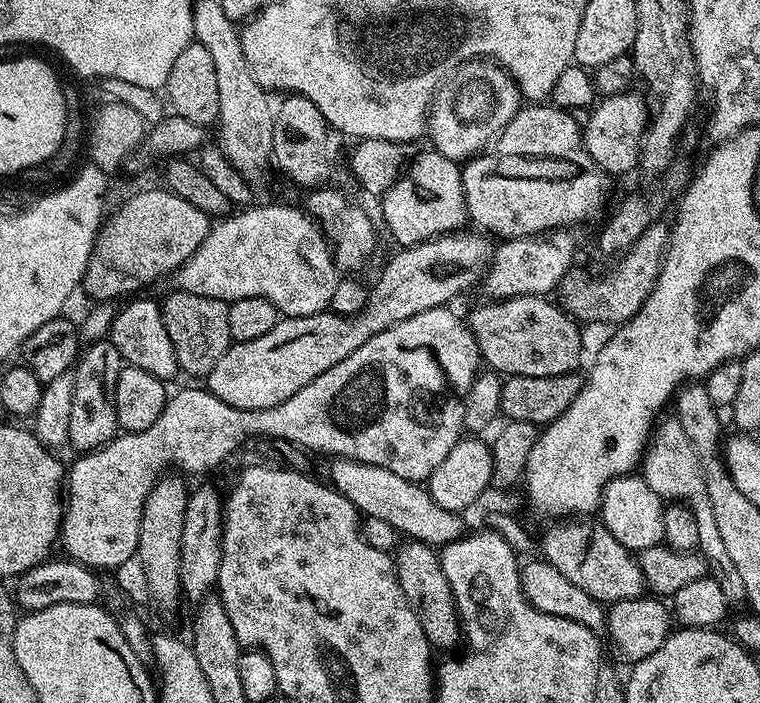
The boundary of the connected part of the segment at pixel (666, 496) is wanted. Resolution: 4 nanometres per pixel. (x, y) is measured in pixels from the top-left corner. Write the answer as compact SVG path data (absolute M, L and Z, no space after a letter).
M675 418L663 420L655 425L654 435L644 453L642 461L644 481L650 486L650 490L654 490L654 494L660 496L661 500L685 504L690 509L694 514L694 522L698 525L698 551L722 586L722 594L726 594L730 602L743 601L742 577L738 574L738 570L734 570L734 562L730 562L730 554L722 543L718 521L715 520L714 510L710 507L710 494L706 494L704 467L700 464L698 454L690 438L686 438L686 430L682 430L680 423Z

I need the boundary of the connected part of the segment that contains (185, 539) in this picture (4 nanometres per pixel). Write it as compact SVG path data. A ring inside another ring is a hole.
M200 488L191 493L186 506L186 522L182 522L182 542L180 543L180 590L193 602L200 602L213 591L218 570L222 562L222 538L224 537L224 500L212 488Z

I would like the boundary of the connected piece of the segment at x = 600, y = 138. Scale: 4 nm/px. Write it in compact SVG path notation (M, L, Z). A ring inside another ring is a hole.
M625 90L616 96L603 97L591 109L592 117L583 125L585 149L589 151L595 167L616 178L623 172L630 171L632 167L637 167L640 144L644 141L644 129L647 128L650 119L649 105L647 108L643 98L632 91Z

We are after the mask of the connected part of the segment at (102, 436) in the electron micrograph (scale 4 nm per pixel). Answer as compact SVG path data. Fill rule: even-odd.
M111 339L89 343L87 347L81 351L78 357L78 363L75 365L76 381L74 382L73 406L70 413L70 428L67 443L76 447L77 453L83 454L93 452L96 448L103 448L105 444L109 444L112 439L118 435L118 425L116 422L116 383L118 382L118 374L122 367L122 361L118 350L112 345Z

